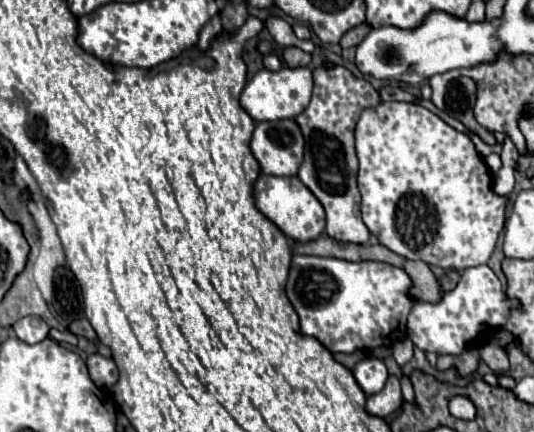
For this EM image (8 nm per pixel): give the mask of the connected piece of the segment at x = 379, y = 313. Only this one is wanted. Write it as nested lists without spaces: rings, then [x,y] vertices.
[[[293,255],[291,269],[289,269],[289,281],[287,281],[287,297],[293,303],[301,327],[299,331],[303,335],[319,339],[331,353],[353,353],[357,349],[375,349],[381,345],[395,345],[401,341],[401,337],[407,335],[407,315],[409,309],[417,303],[411,297],[413,281],[411,277],[389,263],[379,261],[343,261],[333,257],[311,257],[311,255]]]

